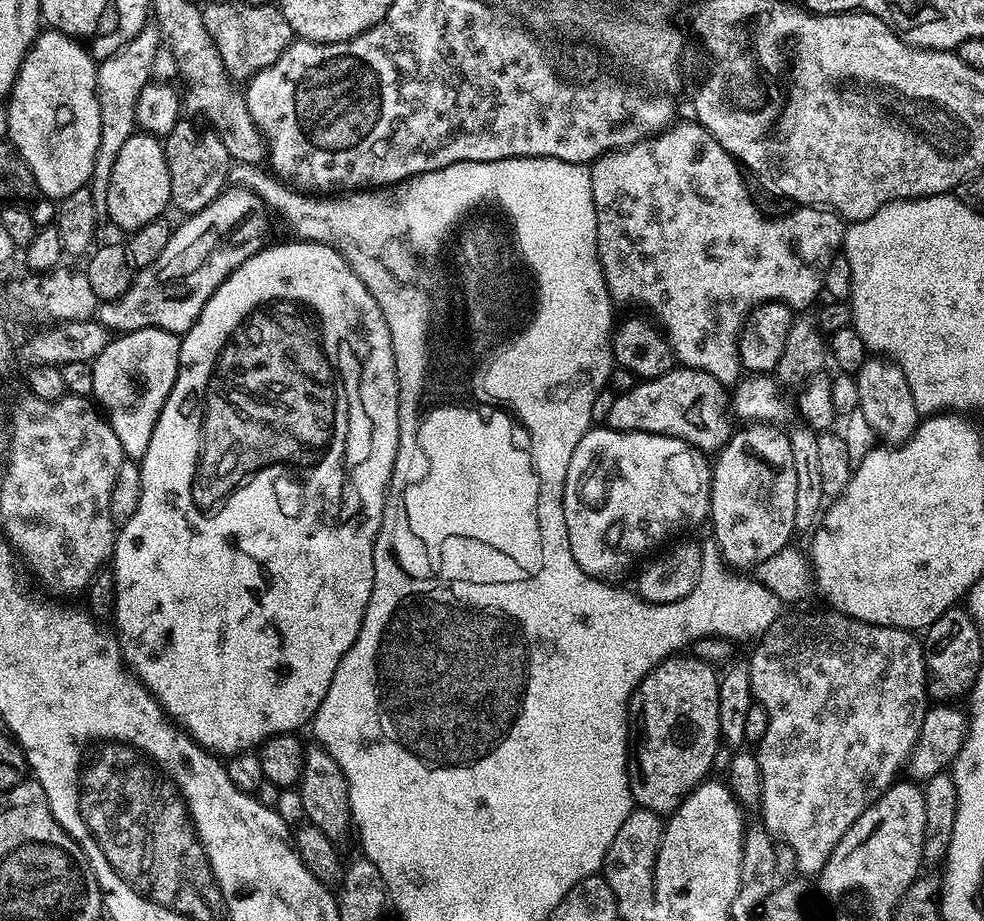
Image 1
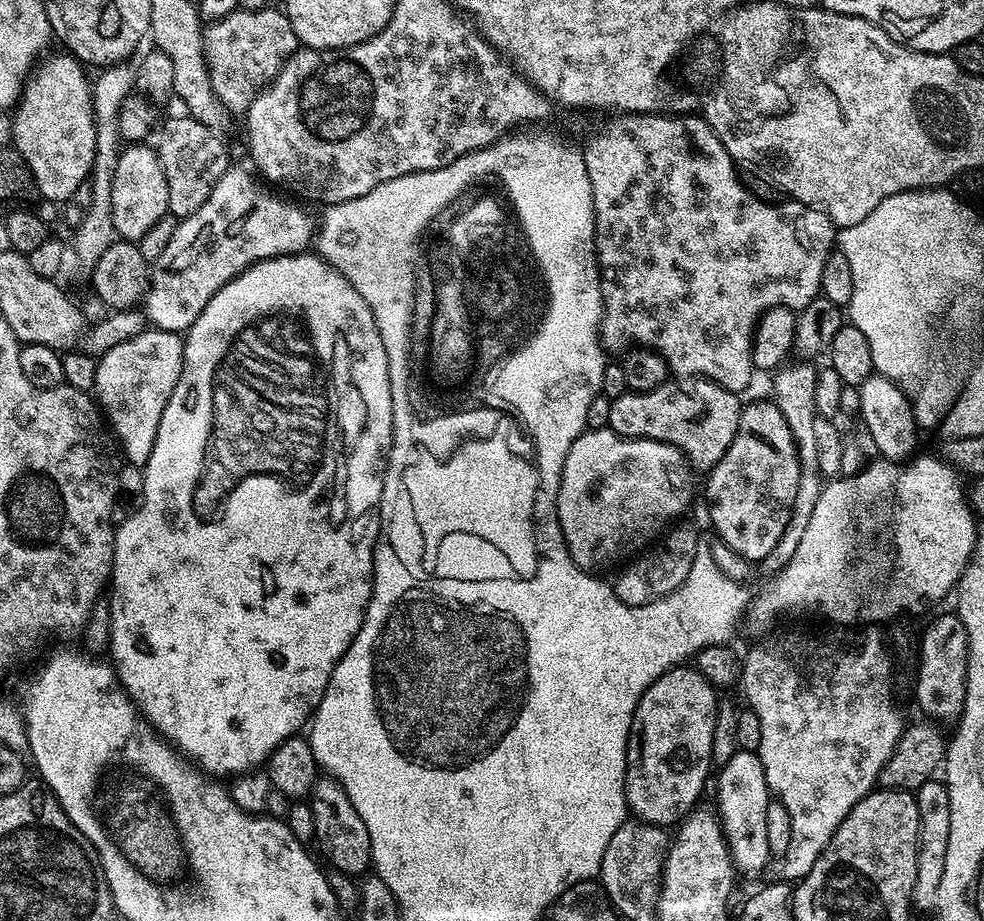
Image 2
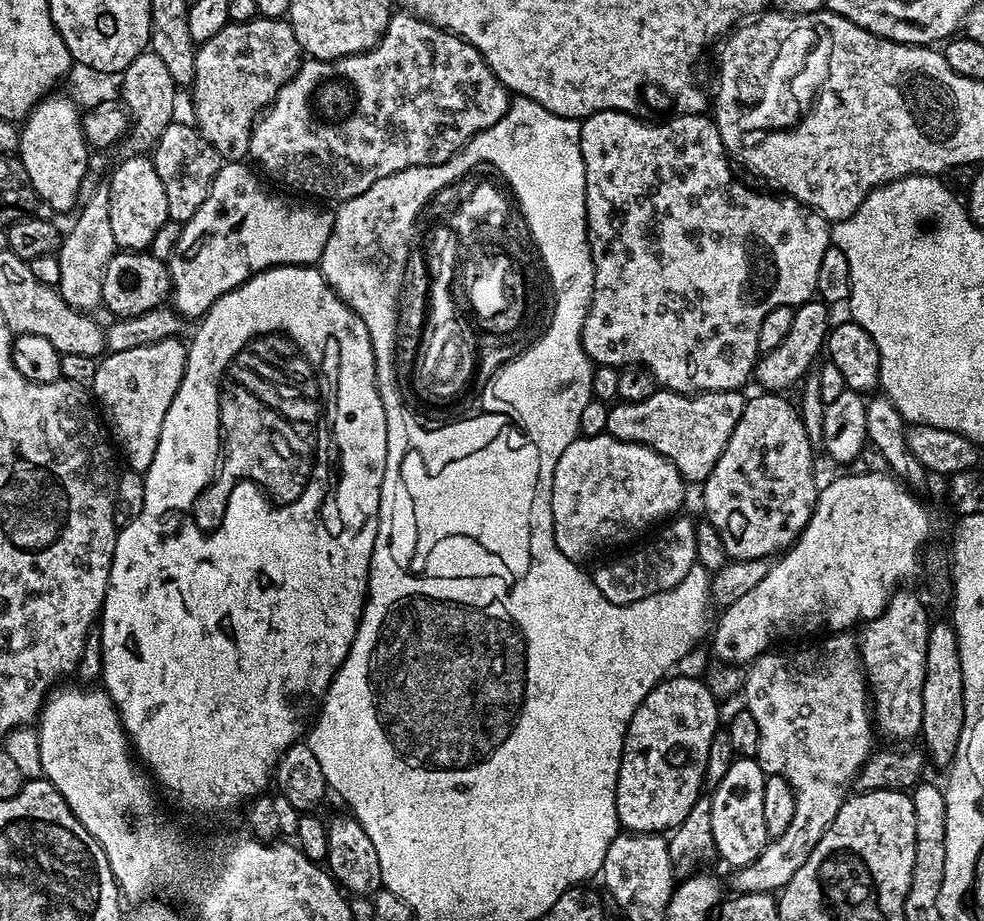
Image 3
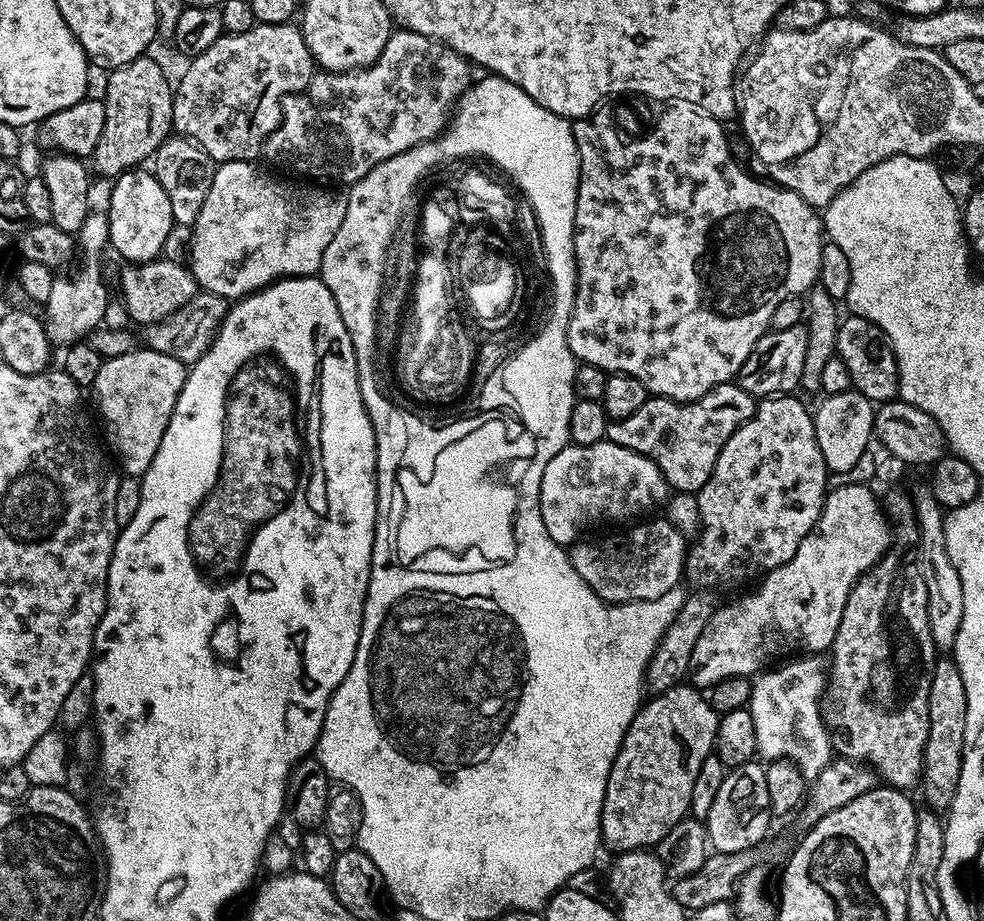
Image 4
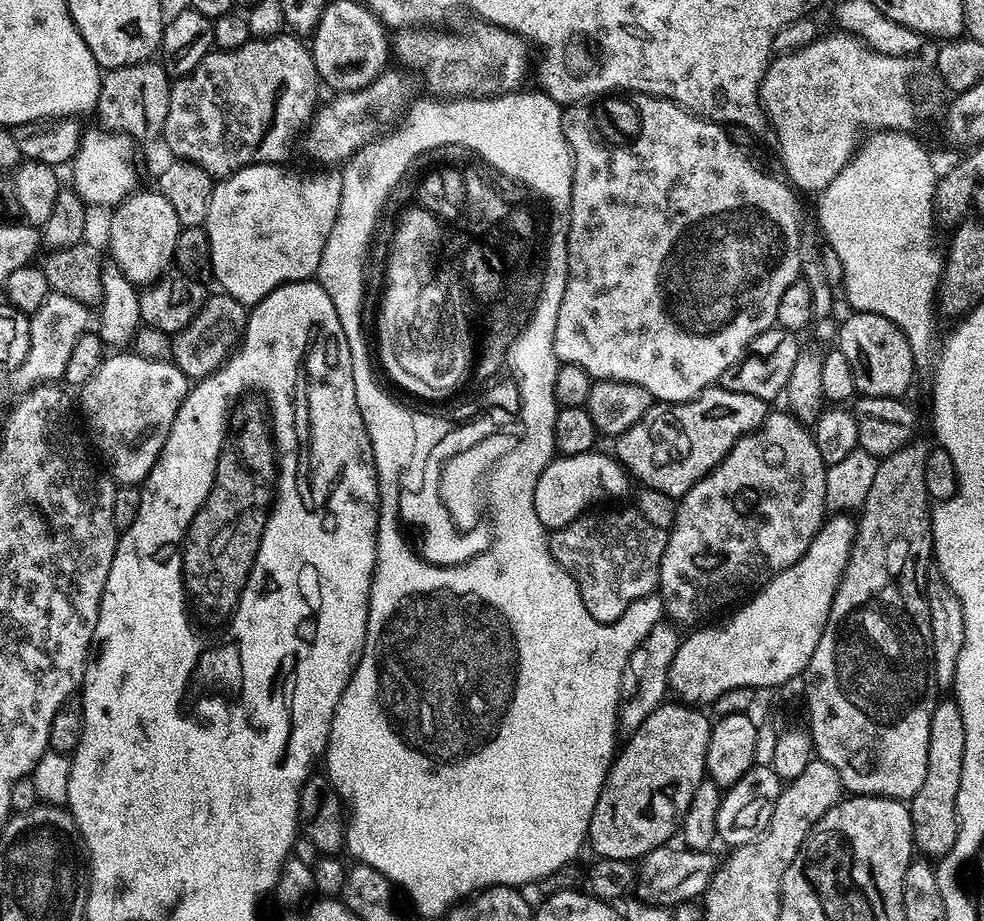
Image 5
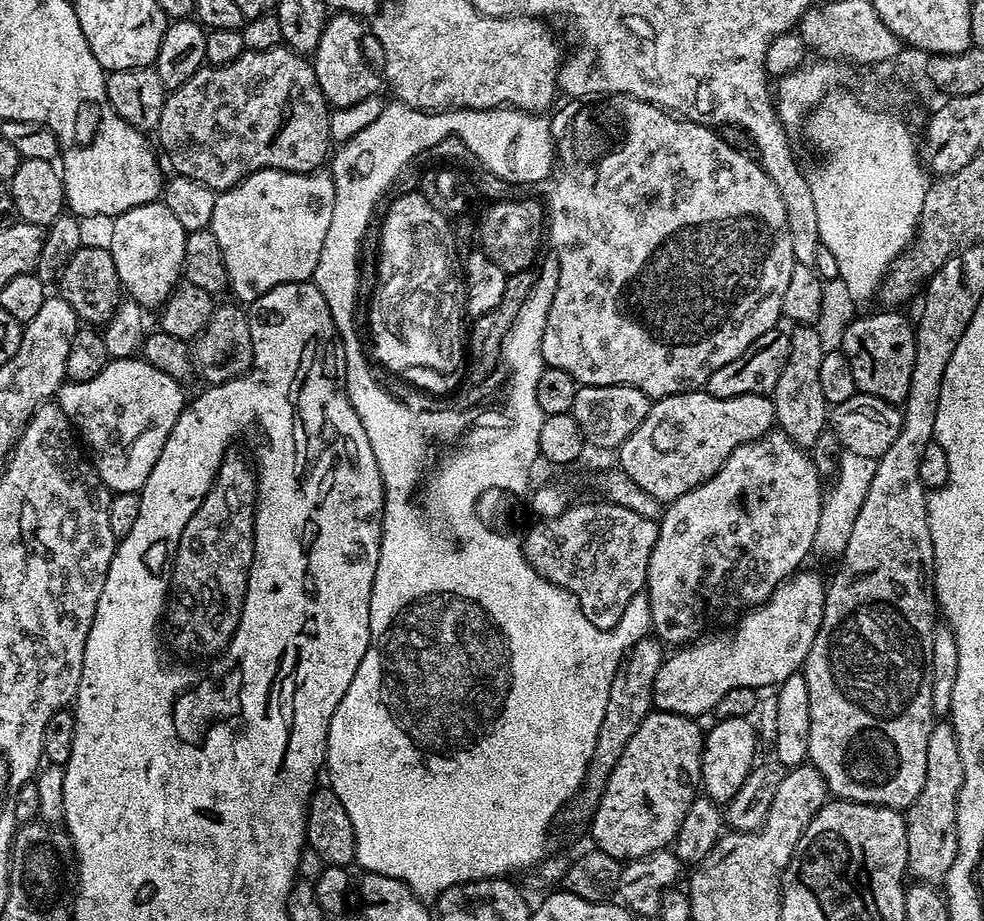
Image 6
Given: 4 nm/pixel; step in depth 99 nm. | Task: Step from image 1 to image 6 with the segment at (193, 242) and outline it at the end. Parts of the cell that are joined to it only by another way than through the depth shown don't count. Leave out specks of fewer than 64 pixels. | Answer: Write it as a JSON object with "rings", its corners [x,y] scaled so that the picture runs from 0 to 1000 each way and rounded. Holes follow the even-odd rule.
{"rings":[[[268,182],[265,187],[256,187],[248,192],[244,199],[230,205],[221,212],[217,219],[217,237],[214,241],[214,250],[217,258],[222,258],[222,267],[226,271],[226,280],[230,284],[230,298],[232,299],[232,313],[237,317],[239,325],[245,331],[255,332],[266,319],[278,315],[284,308],[304,308],[313,306],[321,299],[323,280],[327,280],[327,263],[331,263],[331,250],[335,250],[335,237],[339,237],[339,215],[341,214],[341,198],[337,193],[336,186],[322,185],[312,189],[307,187],[279,187],[276,182]]]}

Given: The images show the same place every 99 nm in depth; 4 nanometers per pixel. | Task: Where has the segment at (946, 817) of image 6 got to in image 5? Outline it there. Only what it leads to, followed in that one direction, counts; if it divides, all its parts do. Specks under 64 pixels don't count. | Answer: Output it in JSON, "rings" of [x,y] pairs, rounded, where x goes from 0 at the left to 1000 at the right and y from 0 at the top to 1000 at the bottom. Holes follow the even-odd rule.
{"rings":[[[952,759],[949,775],[945,775],[945,814],[941,814],[941,849],[925,870],[927,910],[940,931],[958,932],[974,910],[974,853],[978,853],[978,823],[982,819],[982,788],[978,785],[978,771],[971,759]]]}

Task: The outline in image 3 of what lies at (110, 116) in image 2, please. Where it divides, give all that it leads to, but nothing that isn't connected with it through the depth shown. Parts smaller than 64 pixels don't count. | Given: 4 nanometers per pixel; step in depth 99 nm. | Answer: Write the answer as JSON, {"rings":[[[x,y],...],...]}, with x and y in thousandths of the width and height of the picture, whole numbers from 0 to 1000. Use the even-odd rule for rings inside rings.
{"rings":[[[109,199],[99,200],[96,211],[91,211],[80,223],[76,235],[77,240],[74,241],[73,249],[64,253],[59,270],[63,289],[59,315],[65,327],[73,334],[95,337],[93,334],[99,333],[101,336],[104,330],[106,290],[108,284],[112,284],[114,277],[120,273],[112,245],[112,211]]]}

